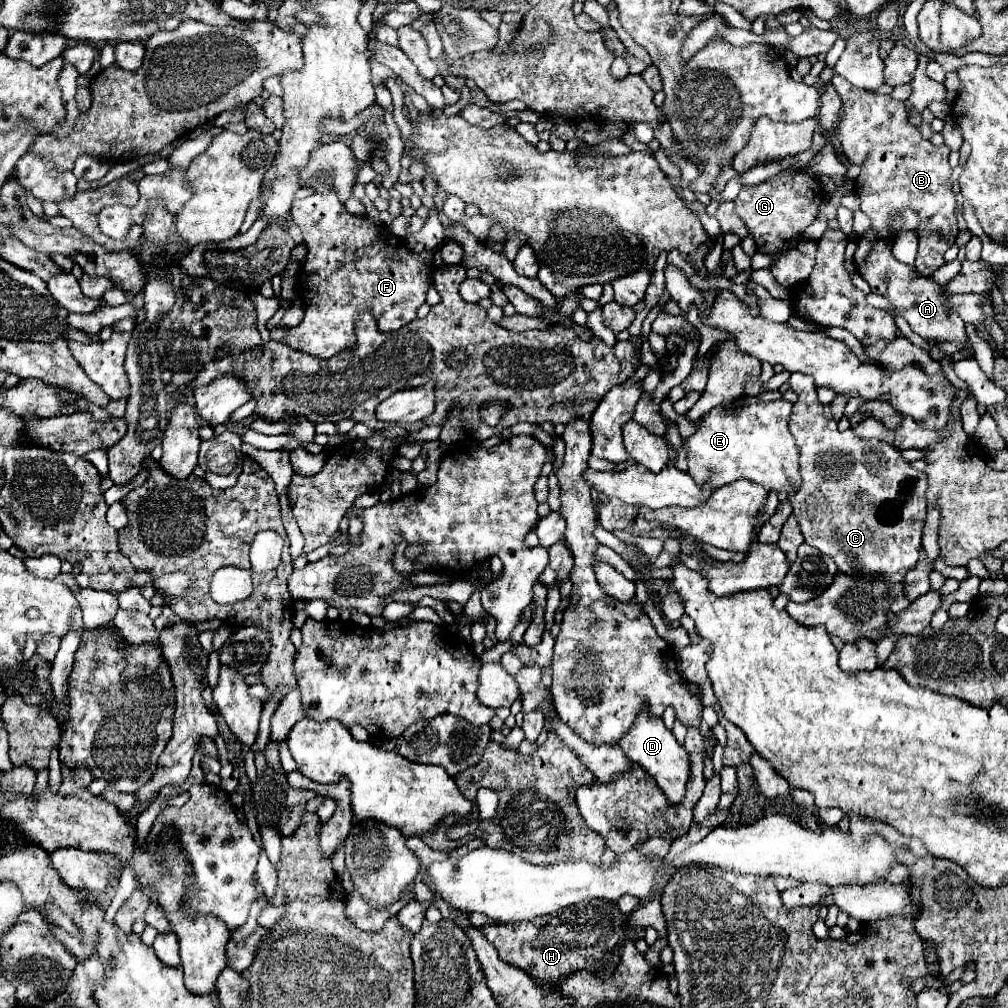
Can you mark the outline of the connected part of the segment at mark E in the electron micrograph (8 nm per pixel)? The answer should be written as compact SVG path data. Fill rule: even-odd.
M757 401L737 407L715 407L695 425L697 431L681 441L679 449L687 451L687 473L697 481L707 479L715 487L723 487L725 481L749 479L761 483L765 489L775 489L779 501L801 485L799 477L799 449L795 437L791 437L788 420L791 403L781 401Z

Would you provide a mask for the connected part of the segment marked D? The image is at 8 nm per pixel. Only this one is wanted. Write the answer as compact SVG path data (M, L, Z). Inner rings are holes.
M643 709L639 713L635 725L627 733L627 737L623 737L619 741L619 745L621 745L623 753L627 753L627 757L631 757L631 761L637 761L647 771L647 775L651 779L655 779L655 783L665 793L665 797L669 799L671 805L681 805L685 791L687 791L687 783L691 779L691 761L689 761L685 747L675 741L673 733L669 729L665 729L661 719L651 719L647 715L647 711Z

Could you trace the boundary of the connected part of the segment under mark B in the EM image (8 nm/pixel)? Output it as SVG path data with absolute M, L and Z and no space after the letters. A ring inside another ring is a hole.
M837 73L831 79L843 101L843 113L839 121L839 143L847 159L861 167L861 175L855 181L855 191L861 199L861 211L871 219L871 227L879 235L889 229L889 217L905 207L917 211L921 223L917 229L919 249L915 269L923 277L931 277L945 261L943 253L953 245L957 237L955 221L955 193L951 189L951 165L949 147L931 145L923 139L919 127L907 121L907 109L901 101L889 95L873 95L865 89L851 85Z

